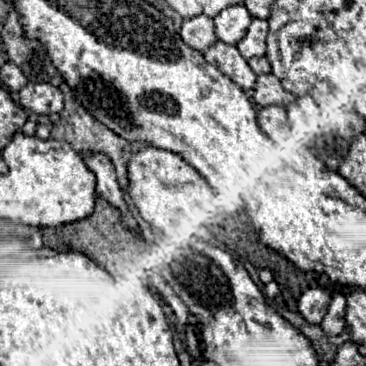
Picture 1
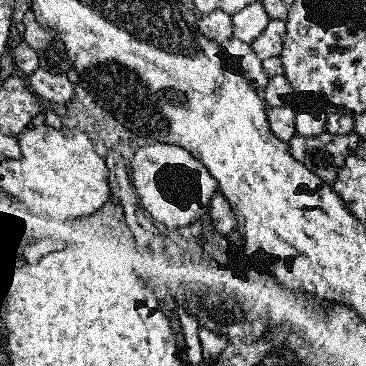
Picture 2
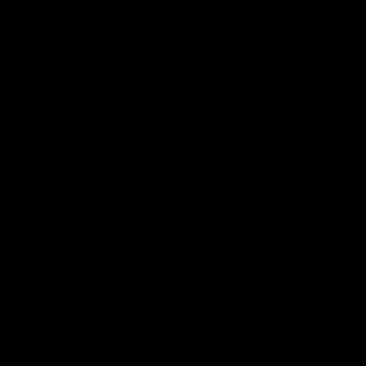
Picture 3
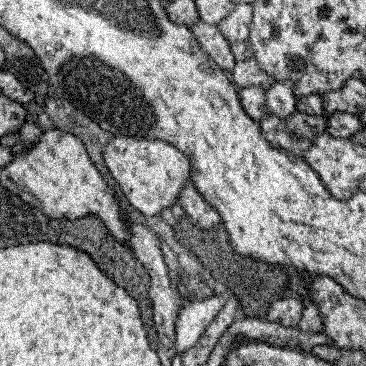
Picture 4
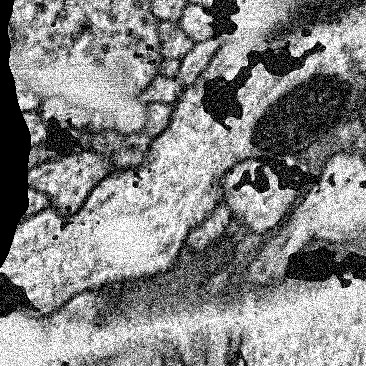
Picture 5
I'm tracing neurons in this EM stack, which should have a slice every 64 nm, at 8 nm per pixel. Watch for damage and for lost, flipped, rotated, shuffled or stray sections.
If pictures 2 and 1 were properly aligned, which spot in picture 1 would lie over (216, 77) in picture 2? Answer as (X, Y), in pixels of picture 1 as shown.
(200, 80)

